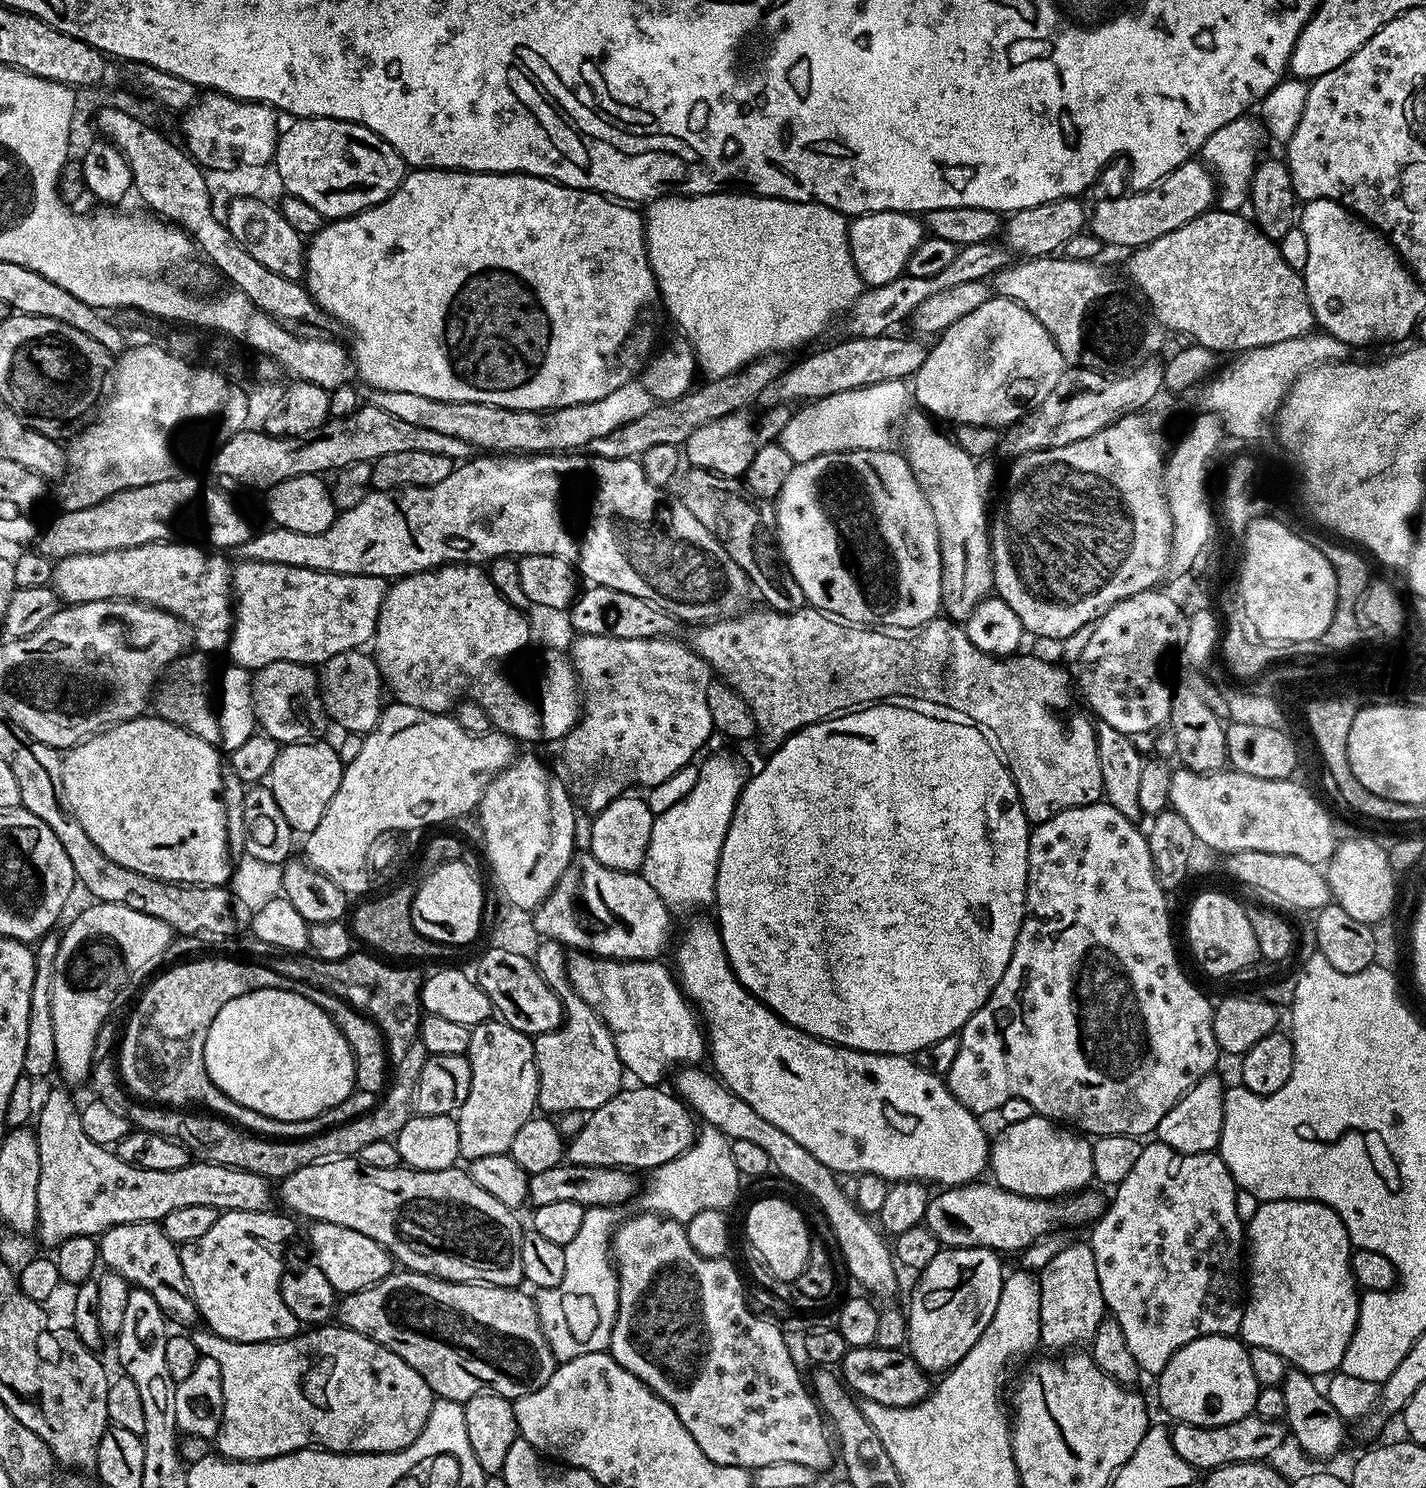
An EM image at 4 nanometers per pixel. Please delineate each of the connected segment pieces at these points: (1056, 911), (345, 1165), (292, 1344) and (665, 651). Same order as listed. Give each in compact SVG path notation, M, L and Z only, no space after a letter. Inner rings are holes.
M1097 802L1062 810L1049 820L1039 821L1031 829L1028 837L1028 889L1024 899L1026 911L1012 957L1006 966L1006 974L1002 974L998 986L994 986L990 998L960 1029L958 1055L954 1057L954 1066L950 1066L946 1077L950 1094L962 1106L966 1106L966 1110L977 1114L995 1113L1002 1102L1010 1102L1010 1098L1022 1098L1022 1102L1030 1102L1035 1115L1071 1126L1092 1138L1106 1134L1144 1138L1147 1132L1148 1135L1155 1133L1158 1122L1166 1118L1168 1111L1198 1081L1204 1076L1213 1075L1216 1056L1221 1055L1212 1029L1214 1004L1188 981L1187 974L1180 969L1180 960L1172 945L1172 924L1168 921L1168 900L1164 897L1167 896L1166 890L1158 886L1154 862L1150 862L1148 837L1136 827L1133 821L1118 814L1111 804Z
M351 1156L329 1158L302 1166L302 1170L294 1170L294 1174L279 1181L278 1200L279 1203L281 1200L289 1208L285 1208L289 1213L295 1214L297 1217L305 1216L308 1222L318 1220L338 1222L338 1226L350 1226L350 1230L358 1230L358 1234L366 1234L366 1238L374 1238L374 1242L378 1242L386 1249L401 1269L433 1276L439 1280L462 1282L463 1284L493 1284L507 1288L520 1288L525 1283L522 1270L522 1246L520 1245L522 1227L520 1228L519 1222L516 1221L517 1213L513 1209L502 1206L502 1202L498 1202L498 1198L486 1194L486 1190L482 1190L482 1186L478 1186L478 1182L474 1182L474 1178L470 1178L470 1174L463 1167L453 1166L446 1170L414 1170L407 1166L401 1166L390 1170L378 1170L378 1166L366 1166L360 1159Z
M332 1326L304 1330L289 1340L275 1340L265 1344L234 1342L221 1336L215 1336L207 1330L191 1333L194 1346L200 1351L201 1356L214 1358L214 1362L220 1364L220 1389L222 1390L224 1406L220 1414L220 1429L217 1430L214 1437L215 1451L219 1455L226 1460L269 1460L275 1456L284 1456L287 1452L299 1452L302 1448L313 1446L329 1452L397 1452L410 1446L410 1442L414 1442L414 1438L418 1438L418 1434L424 1429L430 1418L434 1399L430 1386L422 1378L422 1374L418 1374L418 1370L414 1370L406 1361L398 1358L398 1354L394 1354L388 1348L383 1348L381 1344L371 1340L369 1336L363 1336L343 1326L328 1327Z
M586 634L577 635L575 639L570 659L579 679L586 685L587 700L580 721L564 735L562 747L573 774L580 779L584 808L588 814L595 814L617 796L625 795L631 784L651 786L666 782L670 774L697 759L695 756L699 754L700 747L714 736L710 718L714 673L712 667L687 643L679 644L673 638L614 638Z

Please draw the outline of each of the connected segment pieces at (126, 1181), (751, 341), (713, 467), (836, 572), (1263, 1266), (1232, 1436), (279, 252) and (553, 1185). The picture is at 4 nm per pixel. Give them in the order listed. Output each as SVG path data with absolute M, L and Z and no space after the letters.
M59 1087L49 1090L44 1105L41 1108L39 1105L34 1116L34 1131L40 1155L38 1218L34 1236L48 1247L45 1249L55 1250L59 1244L66 1242L66 1238L75 1236L96 1238L101 1232L130 1222L160 1222L166 1214L170 1214L170 1210L182 1210L182 1206L210 1206L226 1212L267 1212L273 1207L274 1188L268 1179L253 1172L244 1172L240 1168L190 1162L178 1170L142 1170L122 1162L122 1158L111 1147L86 1138L78 1104L68 1097L67 1087Z
M725 190L722 192L715 192L709 196L659 196L657 200L651 201L647 205L648 212L643 213L644 218L644 241L646 242L646 250L648 251L648 261L650 262L650 270L654 274L656 279L656 288L660 291L660 298L663 307L668 307L668 312L673 316L674 319L680 323L680 328L683 335L686 337L689 344L692 345L699 367L702 369L705 377L717 378L719 376L729 376L734 374L739 368L744 368L750 362L754 362L760 356L767 356L769 354L788 354L791 348L800 348L803 344L808 344L811 340L816 340L824 331L828 328L828 323L837 316L837 318L843 317L847 313L848 309L851 308L855 300L858 299L860 293L864 291L866 285L861 280L858 270L854 266L854 262L850 258L850 248L848 246L848 220L846 219L843 212L836 212L833 208L827 208L824 204L810 203L803 204L797 200L776 200L773 196L754 196L751 194L737 194L732 190Z
M779 406L745 410L726 418L718 418L718 422L709 422L707 426L701 426L699 430L694 430L694 434L690 434L690 438L682 446L683 455L692 468L704 468L708 472L718 473L719 476L743 477L750 462L754 462L754 454L758 454L762 446L773 443L779 437L792 413L791 407Z
M850 450L810 458L810 462L802 462L790 470L790 478L786 478L786 486L782 486L780 495L775 497L774 507L776 509L776 533L780 539L780 549L784 560L788 564L790 574L794 574L794 582L802 586L802 594L811 607L819 608L820 611L827 612L829 616L835 616L850 624L885 626L892 630L916 630L939 615L942 608L940 602L942 558L936 519L926 494L920 489L920 483L916 481L912 467L908 465L907 459L899 451Z
M1266 1200L1257 1203L1253 1220L1246 1224L1246 1303L1242 1314L1242 1326L1238 1333L1239 1339L1248 1348L1266 1346L1266 1350L1274 1350L1274 1354L1282 1357L1293 1369L1308 1375L1326 1376L1335 1373L1346 1354L1346 1346L1350 1346L1350 1338L1356 1329L1360 1309L1358 1285L1352 1276L1353 1251L1354 1245L1346 1234L1346 1226L1333 1208L1313 1200Z
M1255 1414L1233 1424L1203 1428L1197 1424L1177 1423L1171 1429L1172 1445L1178 1458L1184 1459L1193 1470L1211 1470L1227 1464L1251 1464L1264 1462L1284 1444L1286 1428L1279 1420L1263 1420Z
M237 197L228 200L228 216L226 223L231 234L244 252L253 255L262 266L269 267L276 274L291 280L301 279L304 272L304 253L306 244L286 218L282 217L274 204L264 203L250 197Z
M562 1162L558 1166L550 1166L550 1170L528 1178L527 1203L532 1208L547 1206L553 1202L578 1202L585 1210L589 1208L613 1208L621 1206L632 1196L641 1191L642 1180L635 1171L627 1168L607 1168L606 1166L578 1166Z

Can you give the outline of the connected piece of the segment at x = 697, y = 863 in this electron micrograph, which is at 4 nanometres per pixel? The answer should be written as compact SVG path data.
M712 756L699 769L694 790L682 802L654 817L650 846L646 846L642 874L673 913L692 912L715 901L722 842L726 842L730 818L734 818L736 803L746 783L743 766L732 756Z

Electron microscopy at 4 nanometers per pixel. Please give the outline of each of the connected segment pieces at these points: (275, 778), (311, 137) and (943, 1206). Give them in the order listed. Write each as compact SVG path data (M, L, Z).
M323 739L309 740L306 744L286 744L281 747L278 758L274 758L272 773L267 778L267 785L272 789L274 802L282 810L282 818L292 827L293 833L307 834L322 822L326 806L342 782L345 765L340 760L339 751Z
M306 116L291 121L288 129L279 133L276 141L274 165L282 176L284 191L287 195L302 198L302 202L314 206L325 221L341 220L347 216L358 214L370 206L378 206L386 198L394 194L397 186L403 182L406 175L404 159L383 140L374 130L349 120L335 120L321 116Z
M995 1182L984 1183L948 1186L929 1199L922 1224L945 1249L991 1248L997 1254L1020 1254L1059 1224L1095 1224L1106 1207L1105 1197L1103 1200L1093 1190L1073 1192L1063 1198L1041 1198L1036 1194L1007 1192Z

